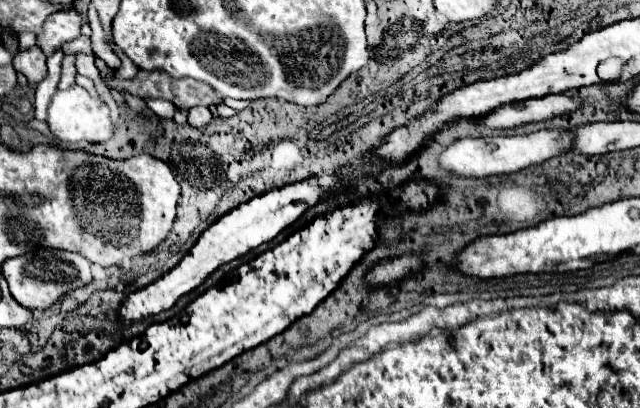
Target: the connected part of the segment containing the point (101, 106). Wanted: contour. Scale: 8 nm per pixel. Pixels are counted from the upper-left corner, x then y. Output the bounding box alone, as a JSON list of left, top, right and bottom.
[47,85,113,143]

